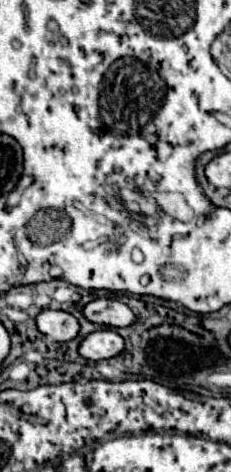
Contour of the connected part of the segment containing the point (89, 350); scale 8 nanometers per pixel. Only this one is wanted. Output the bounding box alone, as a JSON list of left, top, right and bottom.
[80,329,124,361]

